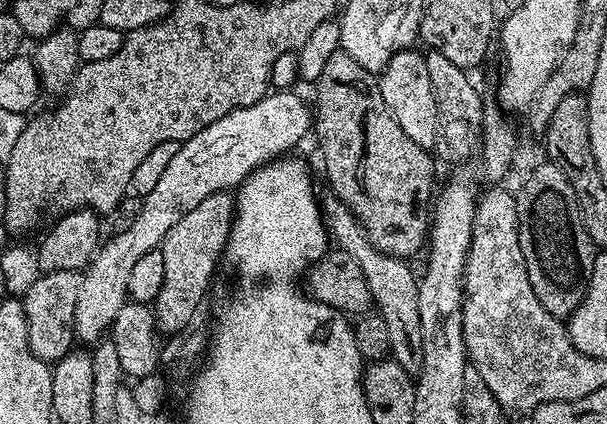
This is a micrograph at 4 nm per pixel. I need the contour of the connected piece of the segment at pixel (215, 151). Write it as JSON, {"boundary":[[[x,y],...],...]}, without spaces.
{"boundary":[[[271,91],[256,103],[240,107],[224,115],[224,119],[216,119],[216,123],[204,127],[204,131],[181,142],[156,187],[142,198],[140,215],[136,215],[132,227],[128,227],[128,231],[114,233],[111,241],[99,248],[94,260],[82,273],[80,299],[76,299],[75,338],[79,342],[97,343],[107,336],[120,307],[127,303],[132,266],[138,262],[140,255],[148,255],[148,251],[159,248],[164,235],[168,235],[168,231],[172,231],[172,227],[176,227],[176,223],[180,223],[192,207],[204,203],[208,195],[241,186],[259,165],[289,154],[293,150],[290,148],[300,144],[311,129],[311,106],[306,106],[294,91]]]}

